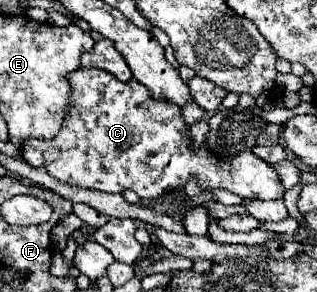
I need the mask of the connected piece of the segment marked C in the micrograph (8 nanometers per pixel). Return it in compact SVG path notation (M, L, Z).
M79 68L73 74L67 74L65 78L71 86L71 104L65 110L63 126L49 140L27 138L23 142L21 156L29 166L33 168L43 166L43 152L47 148L59 148L63 150L63 156L51 162L47 166L47 172L59 182L65 182L75 188L89 188L89 190L109 192L109 194L119 194L125 188L129 188L143 200L157 200L167 192L183 190L185 184L191 178L195 178L201 190L223 188L243 198L257 198L257 200L275 200L283 196L283 184L279 182L275 170L271 170L271 166L263 162L259 156L255 156L251 150L243 150L231 158L219 158L205 146L195 150L189 134L189 126L181 116L181 108L175 106L175 102L155 100L141 82L135 82L135 78L121 82L113 74L95 68Z

